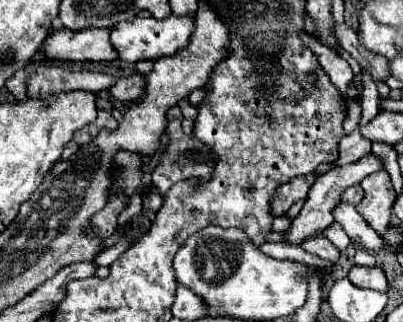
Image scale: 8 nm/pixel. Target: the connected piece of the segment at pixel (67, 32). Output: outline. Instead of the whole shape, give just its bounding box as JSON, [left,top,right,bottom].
[45,29,117,61]

